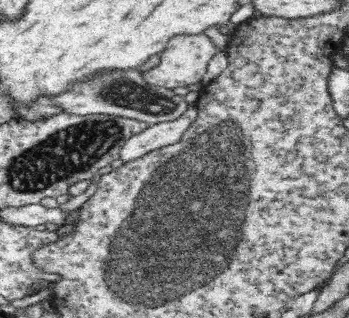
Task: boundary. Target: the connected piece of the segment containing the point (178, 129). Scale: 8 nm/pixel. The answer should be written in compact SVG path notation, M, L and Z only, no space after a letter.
M191 104L179 118L148 126L143 132L134 134L125 141L118 158L126 163L148 152L178 143L197 115L198 110Z

